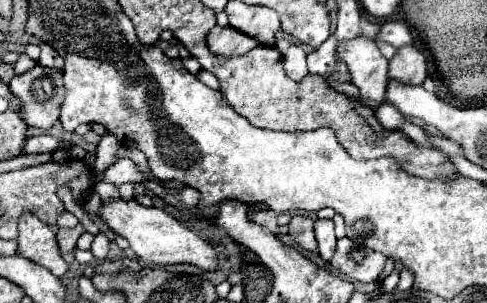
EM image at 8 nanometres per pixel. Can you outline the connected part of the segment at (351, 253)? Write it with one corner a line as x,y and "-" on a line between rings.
343,237
337,241
337,251
331,259
331,267
341,271
353,281
375,283
385,267
385,259
387,259
385,255
357,247
357,243

